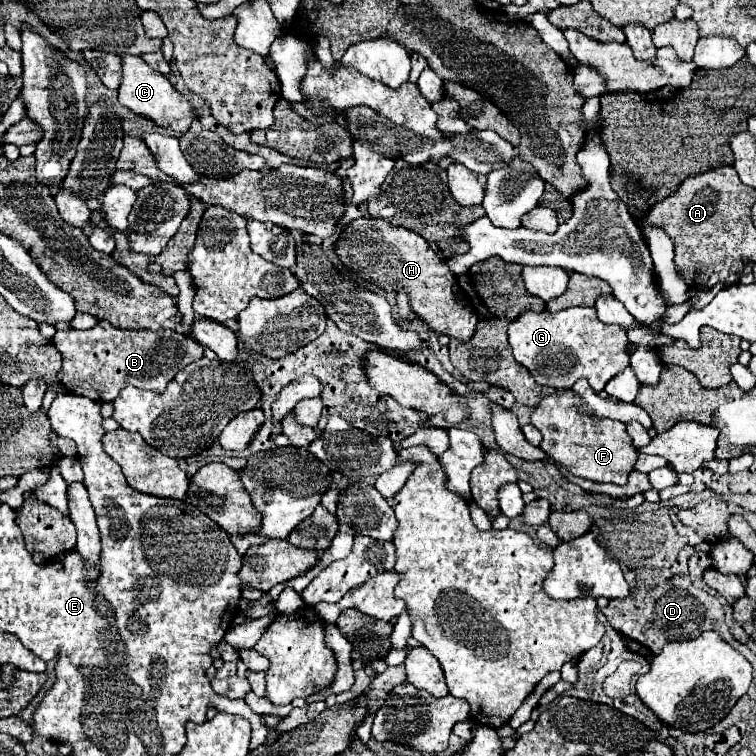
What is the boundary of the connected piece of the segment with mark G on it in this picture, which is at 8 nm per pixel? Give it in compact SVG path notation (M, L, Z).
M569 307L559 313L521 313L517 319L509 323L509 345L513 347L513 355L517 363L527 367L539 385L549 385L553 389L571 389L575 381L587 379L595 393L603 391L609 379L621 373L629 365L629 339L627 333L619 325L607 325L597 319L595 307Z

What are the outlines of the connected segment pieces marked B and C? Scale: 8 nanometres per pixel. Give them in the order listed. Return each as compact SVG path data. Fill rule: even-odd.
M99 321L93 329L87 331L59 329L55 335L55 347L63 355L59 381L67 387L67 391L95 401L113 401L125 385L163 393L179 369L203 357L203 347L195 339L169 329L159 333L145 329L123 331L107 321Z
M133 55L123 57L123 81L119 87L119 103L141 117L155 121L155 125L163 129L173 129L177 133L185 133L191 127L191 123L199 119L199 113L191 99L183 97L163 73L151 69L141 57Z

